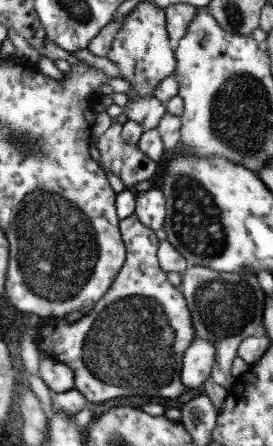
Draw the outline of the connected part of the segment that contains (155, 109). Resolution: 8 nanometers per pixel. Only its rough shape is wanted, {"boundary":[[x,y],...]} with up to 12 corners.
{"boundary":[[156,96],[129,100],[128,119],[156,129],[167,104]]}

